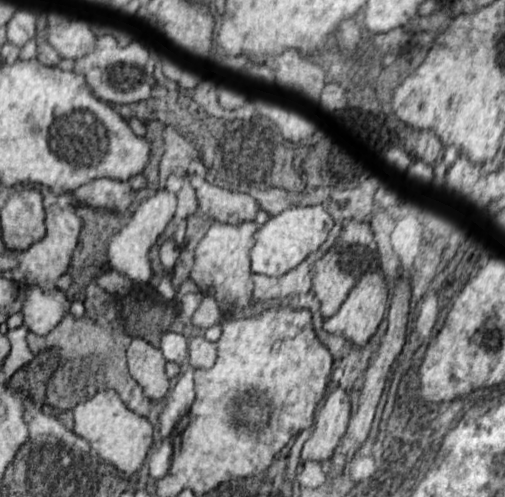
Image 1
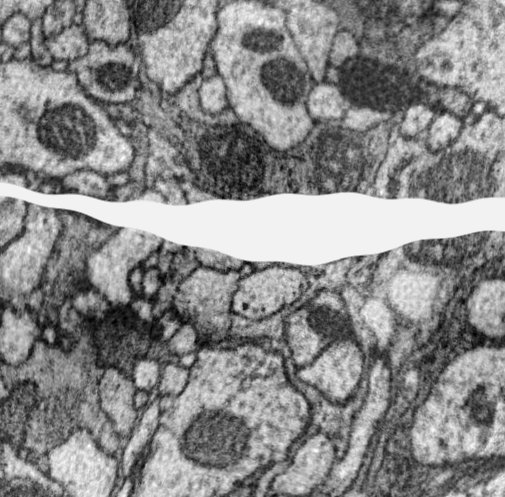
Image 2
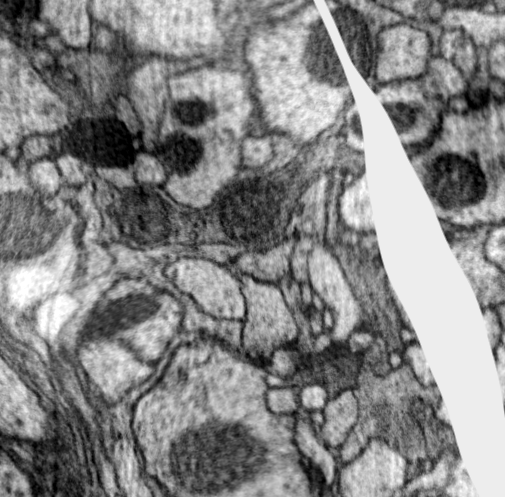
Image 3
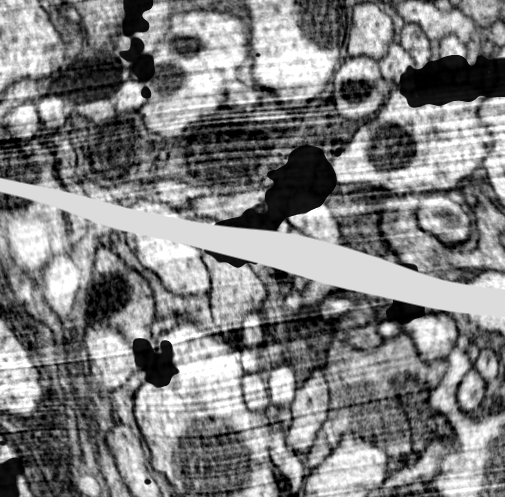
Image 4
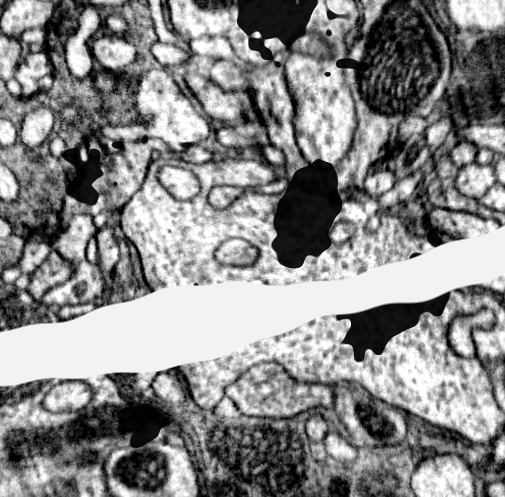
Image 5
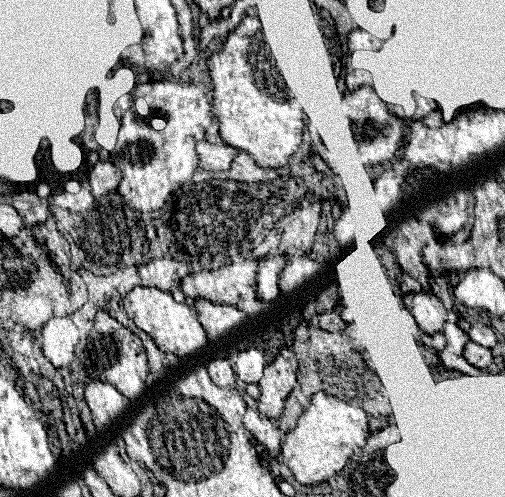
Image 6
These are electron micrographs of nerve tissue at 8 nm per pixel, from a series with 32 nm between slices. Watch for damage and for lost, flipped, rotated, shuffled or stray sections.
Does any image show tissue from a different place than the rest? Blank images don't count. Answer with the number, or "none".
5

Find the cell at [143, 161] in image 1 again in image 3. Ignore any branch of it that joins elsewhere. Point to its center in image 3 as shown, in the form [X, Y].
[495, 175]

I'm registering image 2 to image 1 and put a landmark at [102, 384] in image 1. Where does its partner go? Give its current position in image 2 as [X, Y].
[76, 424]

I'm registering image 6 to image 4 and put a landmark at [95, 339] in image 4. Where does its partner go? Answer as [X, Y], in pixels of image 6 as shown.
[95, 391]

